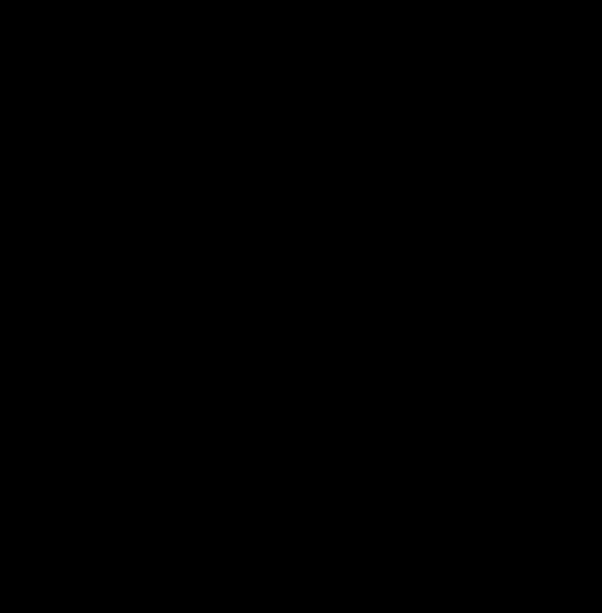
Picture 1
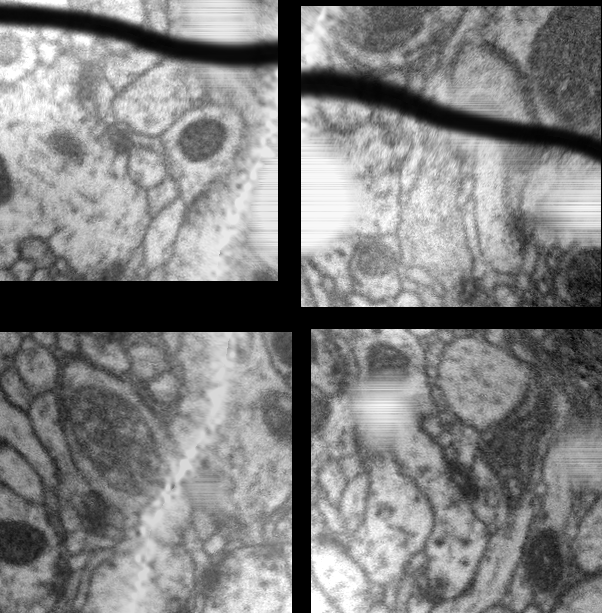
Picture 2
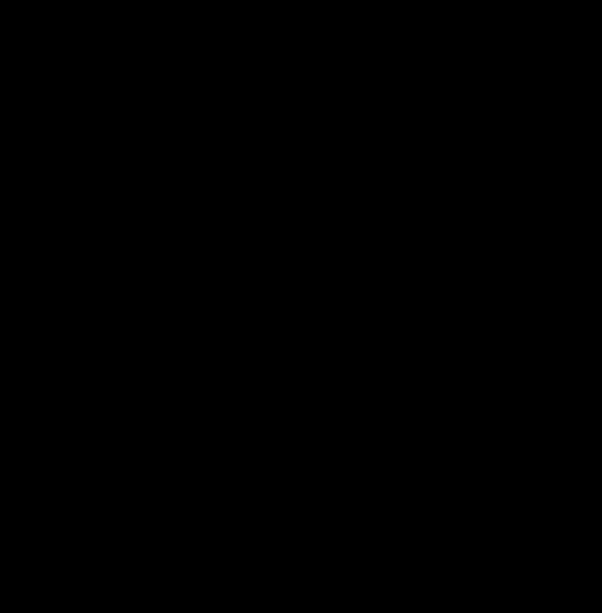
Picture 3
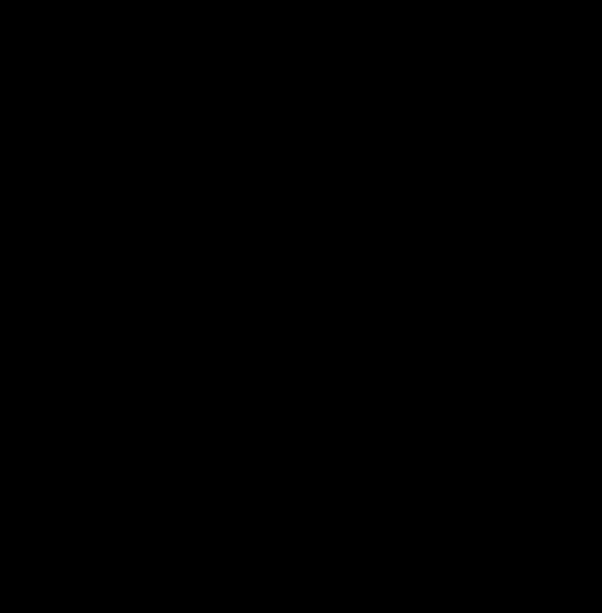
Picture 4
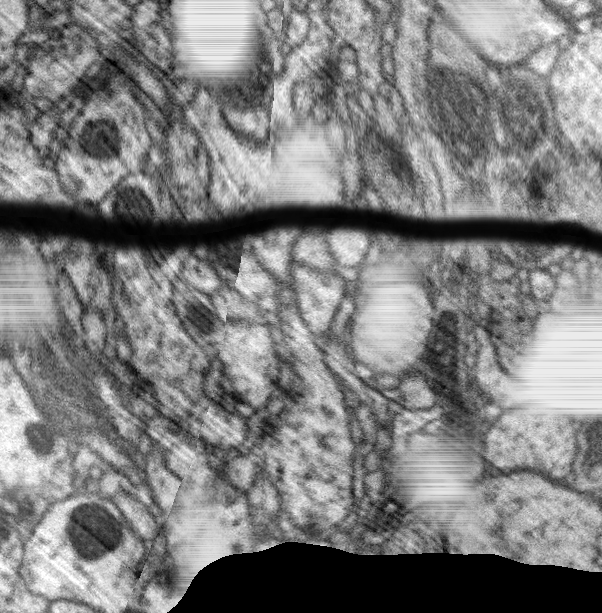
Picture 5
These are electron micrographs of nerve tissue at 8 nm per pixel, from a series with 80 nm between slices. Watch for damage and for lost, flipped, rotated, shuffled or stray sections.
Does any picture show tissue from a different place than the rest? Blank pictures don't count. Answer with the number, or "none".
none

